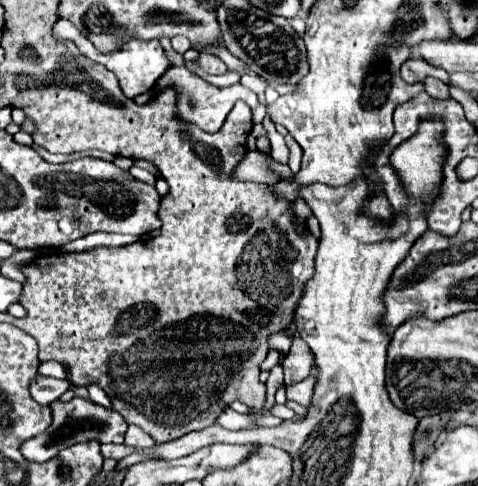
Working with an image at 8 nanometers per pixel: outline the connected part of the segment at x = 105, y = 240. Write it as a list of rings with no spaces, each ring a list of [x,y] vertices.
[[[92,233],[66,244],[66,251],[84,251],[98,246],[122,247],[134,243],[136,237],[117,233]]]

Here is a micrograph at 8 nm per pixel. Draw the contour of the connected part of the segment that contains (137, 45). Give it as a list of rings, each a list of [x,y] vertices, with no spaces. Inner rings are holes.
[[[60,19],[60,21],[54,25],[54,35],[56,35],[56,37],[62,37],[62,39],[74,41],[82,55],[86,55],[86,57],[92,59],[92,61],[102,63],[104,67],[110,67],[110,71],[118,77],[118,83],[120,83],[122,93],[124,93],[128,99],[134,99],[134,97],[146,93],[148,89],[152,89],[154,83],[172,67],[172,61],[166,57],[166,53],[164,53],[164,49],[162,49],[162,45],[160,45],[158,39],[152,39],[152,41],[132,39],[130,43],[124,43],[118,51],[102,53],[102,51],[98,51],[98,49],[74,27],[74,23],[70,23],[70,21],[66,21],[66,19]]]

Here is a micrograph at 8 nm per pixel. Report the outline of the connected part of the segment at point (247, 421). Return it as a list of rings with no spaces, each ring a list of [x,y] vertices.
[[[226,407],[226,413],[222,413],[222,415],[216,419],[216,423],[222,425],[222,427],[226,427],[226,429],[246,429],[246,427],[254,427],[252,417],[240,415],[240,413],[232,411],[230,407]]]

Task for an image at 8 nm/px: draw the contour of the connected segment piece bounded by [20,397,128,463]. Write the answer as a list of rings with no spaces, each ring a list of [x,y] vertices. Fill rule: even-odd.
[[[74,397],[68,403],[54,401],[50,407],[52,407],[52,425],[44,431],[44,435],[38,435],[38,437],[22,443],[20,451],[28,461],[46,463],[54,455],[58,455],[58,451],[62,451],[66,447],[72,447],[76,443],[92,441],[92,439],[96,439],[101,444],[122,444],[124,442],[128,423],[116,411],[108,411],[108,409],[96,405],[96,403],[88,401],[88,399],[82,399],[82,397]]]

